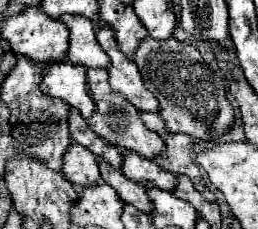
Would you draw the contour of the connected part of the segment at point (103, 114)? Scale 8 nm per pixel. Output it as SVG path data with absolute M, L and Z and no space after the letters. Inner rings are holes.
M88 69L86 71L86 83L90 89L90 97L96 103L96 109L92 113L92 117L88 119L88 125L92 131L96 131L100 137L104 137L106 141L122 147L122 149L130 149L136 151L148 159L154 159L158 153L164 151L164 141L160 139L158 133L150 131L142 119L138 117L138 109L134 105L130 105L124 97L120 97L118 93L110 91L108 85L108 73L106 69Z

